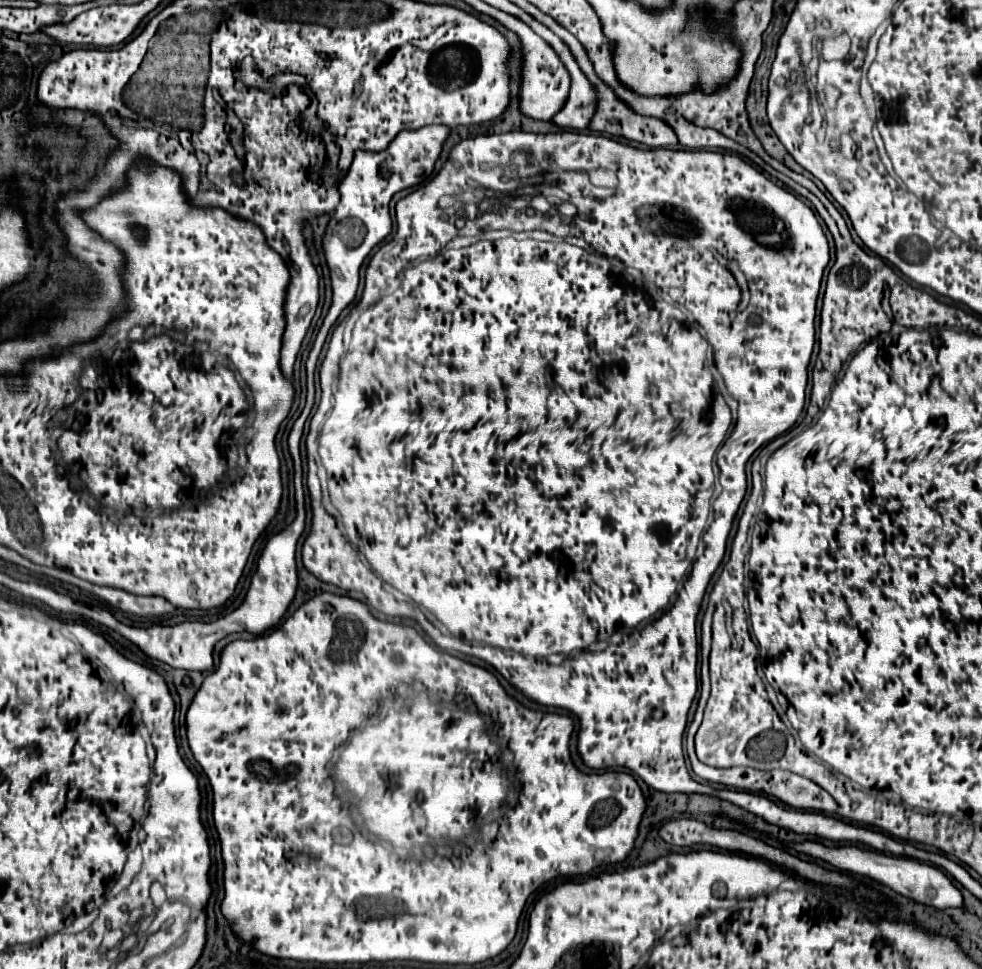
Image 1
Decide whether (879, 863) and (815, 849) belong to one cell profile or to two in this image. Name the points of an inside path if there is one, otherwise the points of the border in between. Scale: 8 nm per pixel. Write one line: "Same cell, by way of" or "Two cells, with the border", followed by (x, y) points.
Same cell, by way of (849, 860)

